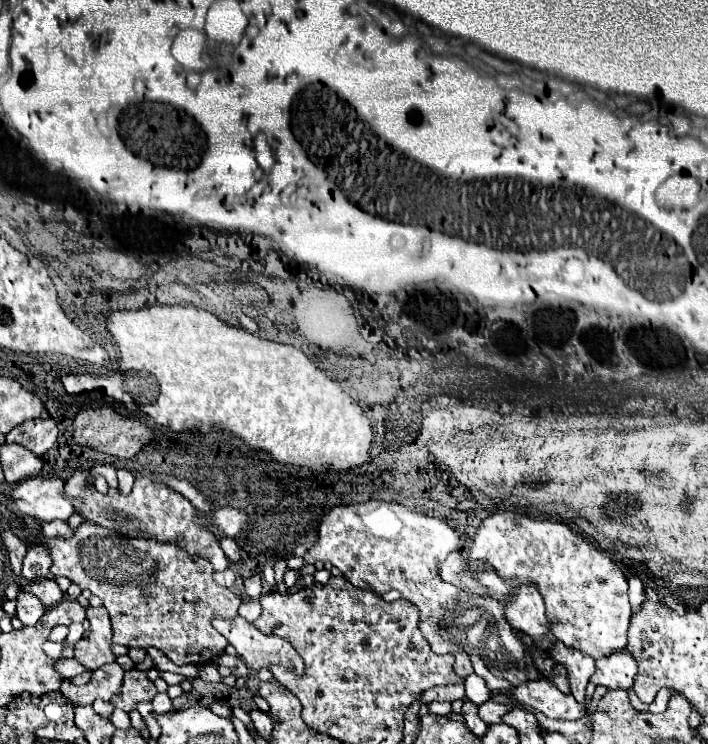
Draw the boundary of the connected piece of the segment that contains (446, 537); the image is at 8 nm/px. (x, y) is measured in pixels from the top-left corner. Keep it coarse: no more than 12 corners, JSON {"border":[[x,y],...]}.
{"border":[[372,499],[332,507],[304,565],[418,607],[432,651],[458,587],[448,523]]}

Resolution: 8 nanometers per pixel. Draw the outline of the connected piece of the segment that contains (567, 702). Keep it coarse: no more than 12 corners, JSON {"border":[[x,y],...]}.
{"border":[[542,677],[510,687],[506,697],[550,719],[580,719],[572,695]]}

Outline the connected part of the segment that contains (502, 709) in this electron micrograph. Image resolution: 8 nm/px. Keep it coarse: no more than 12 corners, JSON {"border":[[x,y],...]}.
{"border":[[512,703],[480,705],[480,717],[486,723],[502,723],[502,715],[512,711]]}

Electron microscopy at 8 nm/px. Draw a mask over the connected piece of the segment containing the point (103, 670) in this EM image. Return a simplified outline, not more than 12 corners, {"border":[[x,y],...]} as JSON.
{"border":[[118,663],[96,669],[94,679],[60,691],[74,705],[110,701],[120,693],[124,669]]}

